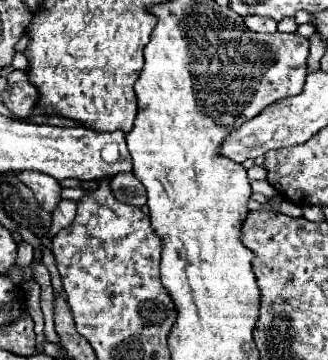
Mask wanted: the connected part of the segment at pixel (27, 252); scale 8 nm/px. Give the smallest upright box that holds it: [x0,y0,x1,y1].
[16,245,34,267]

